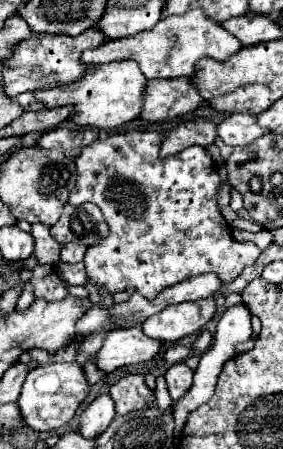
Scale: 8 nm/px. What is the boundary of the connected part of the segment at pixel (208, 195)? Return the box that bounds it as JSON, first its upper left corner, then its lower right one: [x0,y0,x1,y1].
[69,132,261,298]

